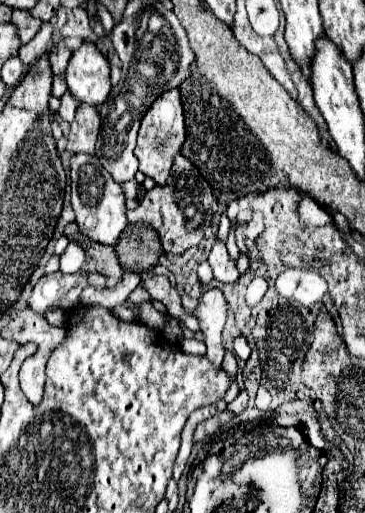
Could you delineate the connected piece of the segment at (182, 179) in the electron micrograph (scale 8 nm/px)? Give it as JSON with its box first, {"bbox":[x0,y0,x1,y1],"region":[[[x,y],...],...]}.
{"bbox":[127,153,213,255],"region":[[[181,153],[175,157],[173,169],[171,169],[171,179],[163,187],[153,187],[147,191],[139,203],[139,207],[133,210],[127,210],[127,219],[129,223],[143,221],[151,225],[161,239],[163,251],[165,253],[175,253],[181,255],[189,247],[199,245],[203,239],[203,229],[209,227],[213,215],[211,215],[211,187],[209,183],[199,175],[195,165],[185,159]]]}

